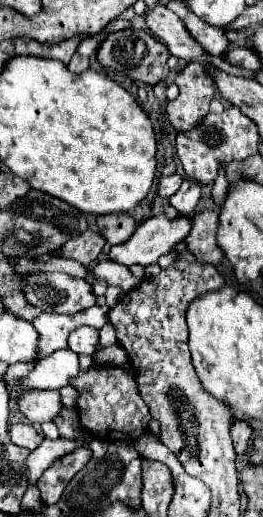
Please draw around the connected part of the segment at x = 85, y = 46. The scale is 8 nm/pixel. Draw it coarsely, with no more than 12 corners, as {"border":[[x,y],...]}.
{"border":[[84,38],[78,54],[90,58],[98,50],[98,40]]}

